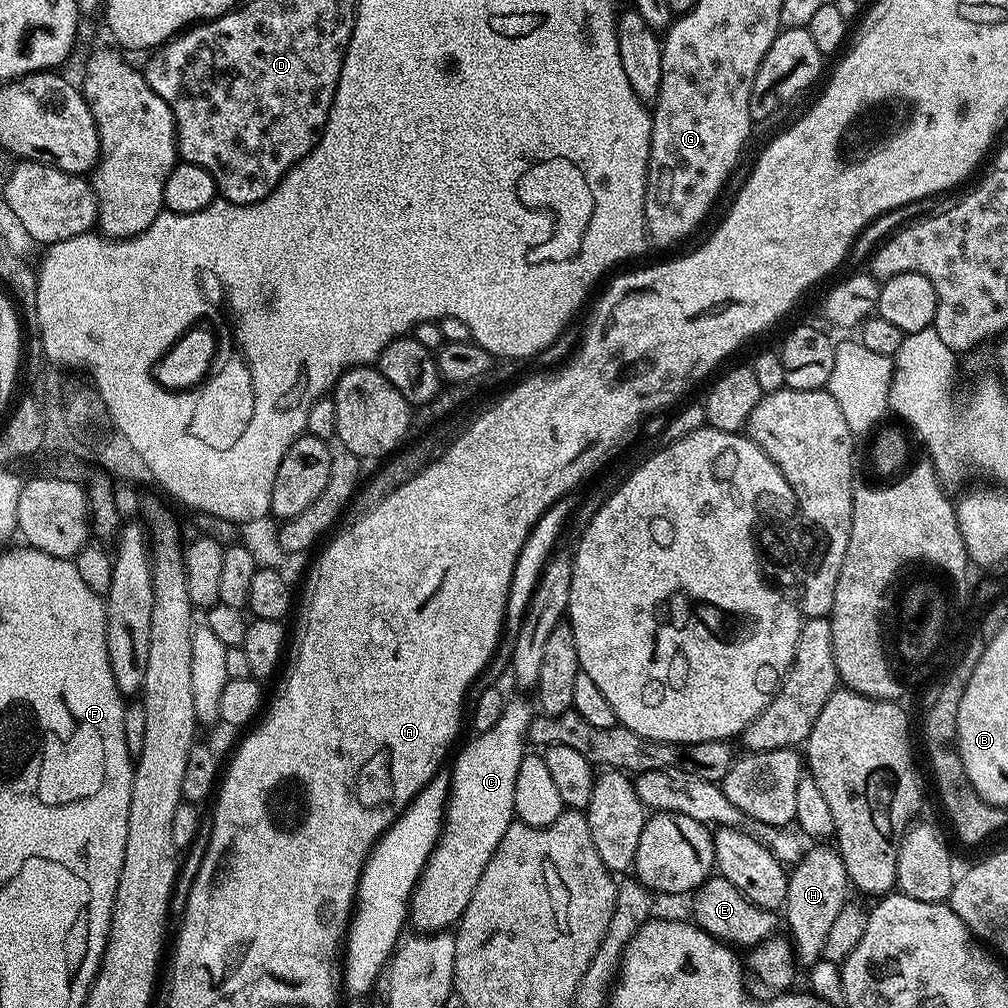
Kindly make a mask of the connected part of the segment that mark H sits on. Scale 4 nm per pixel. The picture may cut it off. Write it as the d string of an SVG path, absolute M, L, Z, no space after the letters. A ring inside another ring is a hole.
M824 842L817 843L816 848L809 847L797 864L791 865L788 872L788 889L782 909L782 916L788 919L787 935L792 947L796 949L799 965L810 968L824 955L826 938L830 938L830 928L839 912L849 903L850 881L846 866L839 851Z

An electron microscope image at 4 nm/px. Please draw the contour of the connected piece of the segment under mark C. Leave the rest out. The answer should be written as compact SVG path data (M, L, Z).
M509 699L498 722L490 730L476 732L450 764L451 791L440 837L421 870L410 901L410 924L417 933L442 932L459 921L474 894L474 886L478 886L478 878L482 878L482 870L486 870L486 862L490 862L498 842L502 842L502 834L514 822L514 778L518 778L518 766L526 755L526 733L534 719L534 704L528 700Z

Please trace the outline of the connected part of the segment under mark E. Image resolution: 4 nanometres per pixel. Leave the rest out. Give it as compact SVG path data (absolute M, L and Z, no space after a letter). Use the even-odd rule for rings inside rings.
M719 874L709 876L696 889L694 899L696 899L696 905L693 906L692 912L696 915L694 917L696 927L709 932L722 944L751 950L761 944L767 936L777 935L777 913L771 908L763 908L750 902L750 898L746 898L746 894L742 894L742 890L738 890L738 886L730 883L725 876Z

